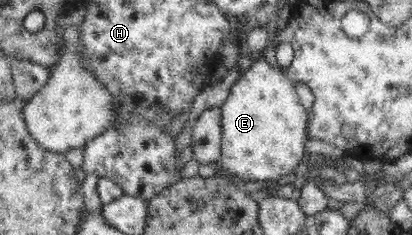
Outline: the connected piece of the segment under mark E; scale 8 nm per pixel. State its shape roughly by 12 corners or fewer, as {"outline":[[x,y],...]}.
{"outline":[[258,57],[222,106],[231,175],[285,181],[305,159],[309,112]]}

